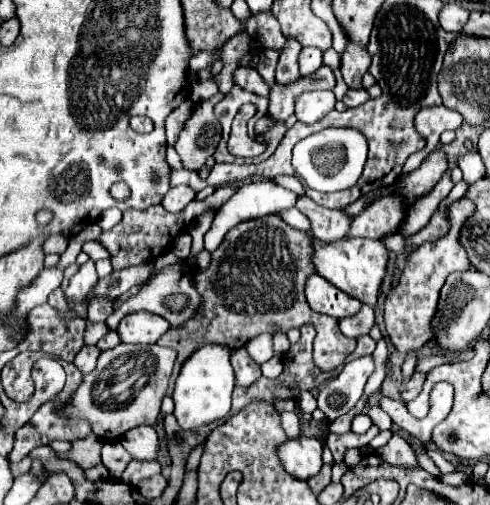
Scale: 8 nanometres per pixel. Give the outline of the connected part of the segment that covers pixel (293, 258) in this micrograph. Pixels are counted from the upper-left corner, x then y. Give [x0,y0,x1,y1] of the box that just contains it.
[158,215,356,395]

